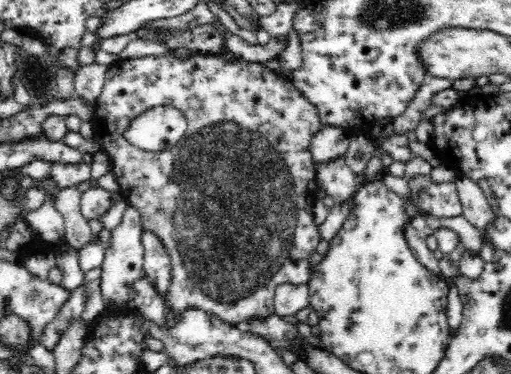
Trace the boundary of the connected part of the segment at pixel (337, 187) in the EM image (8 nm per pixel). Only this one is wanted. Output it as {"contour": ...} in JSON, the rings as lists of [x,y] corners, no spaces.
{"contour":[[[343,157],[327,164],[316,164],[316,178],[320,187],[337,204],[351,205],[353,196],[361,186],[360,176],[345,163]]]}

